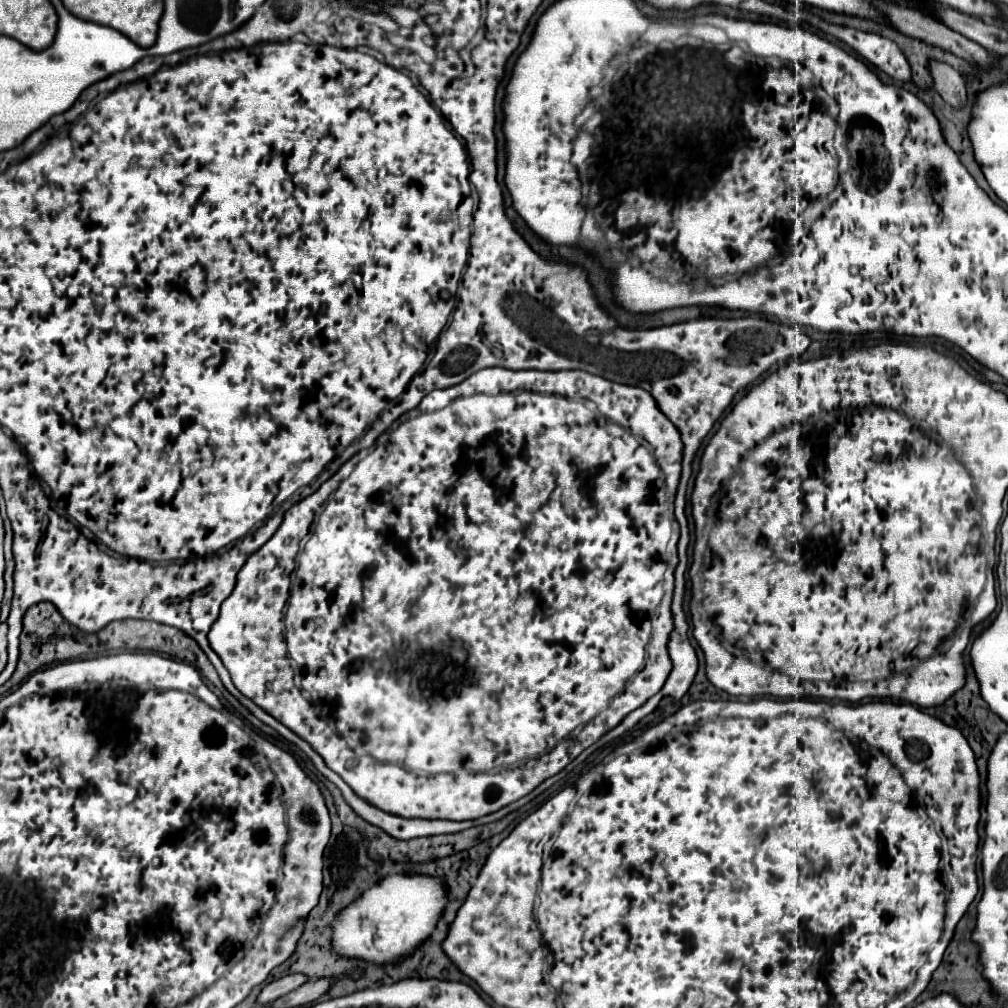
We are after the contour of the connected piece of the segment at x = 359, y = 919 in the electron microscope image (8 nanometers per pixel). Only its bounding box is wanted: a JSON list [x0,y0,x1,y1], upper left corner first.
[332,875,446,963]

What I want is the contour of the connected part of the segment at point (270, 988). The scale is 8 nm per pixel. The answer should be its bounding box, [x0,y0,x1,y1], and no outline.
[258,973,308,1003]

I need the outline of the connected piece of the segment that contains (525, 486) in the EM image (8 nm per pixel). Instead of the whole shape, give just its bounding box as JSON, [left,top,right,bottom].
[208,369,682,821]

